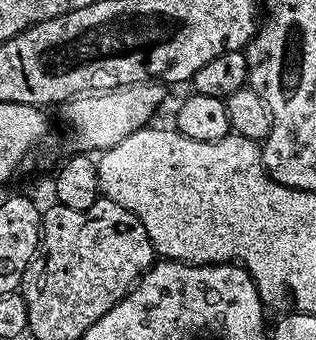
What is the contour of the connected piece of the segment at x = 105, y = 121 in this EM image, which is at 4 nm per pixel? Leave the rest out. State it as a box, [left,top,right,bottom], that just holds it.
[61,80,166,154]

